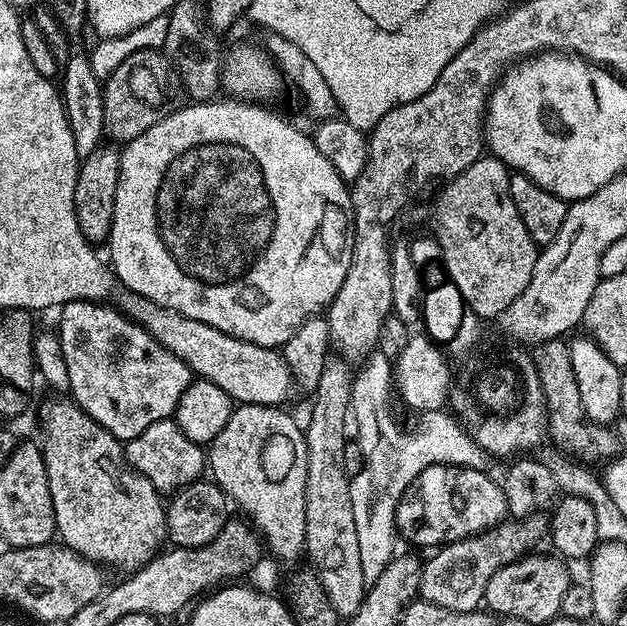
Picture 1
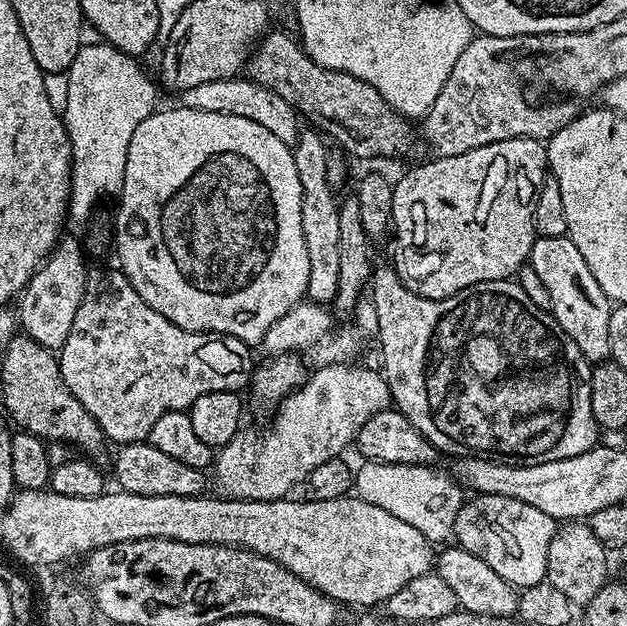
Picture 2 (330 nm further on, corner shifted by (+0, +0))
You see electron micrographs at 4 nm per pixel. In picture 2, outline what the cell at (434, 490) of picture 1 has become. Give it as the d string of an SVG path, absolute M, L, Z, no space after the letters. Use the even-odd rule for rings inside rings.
M476 494L465 499L458 510L452 536L459 547L482 558L490 570L502 574L506 582L522 589L541 583L547 577L548 551L557 527L557 521L552 520L550 514L542 514L542 510L526 506L526 502L505 496Z

